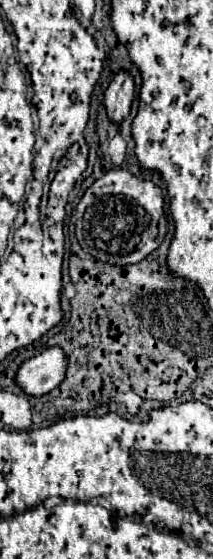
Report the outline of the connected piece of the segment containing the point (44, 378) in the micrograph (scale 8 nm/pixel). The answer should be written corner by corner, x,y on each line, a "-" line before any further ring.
49,347
27,359
17,371
17,383
27,395
39,397
53,391
67,371
67,355
61,347

